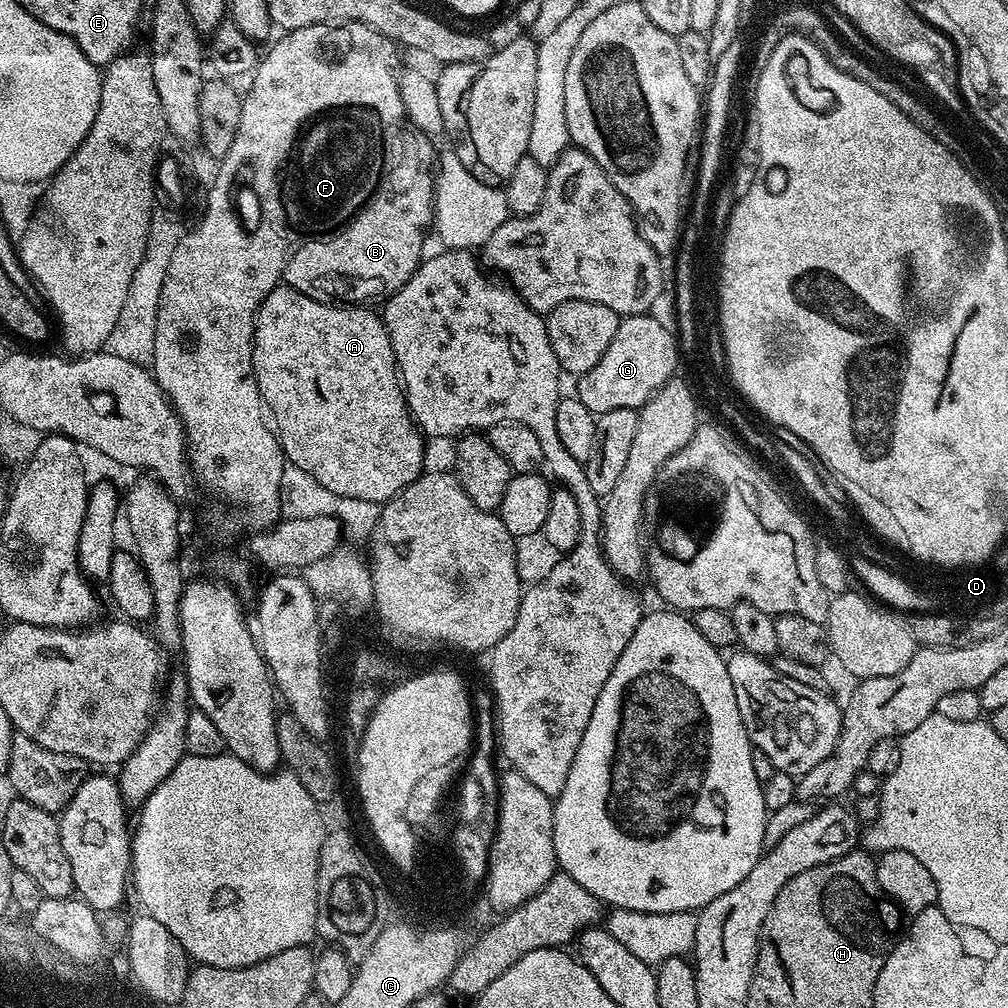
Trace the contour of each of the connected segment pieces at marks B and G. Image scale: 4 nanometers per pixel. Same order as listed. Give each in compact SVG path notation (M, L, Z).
M409 131L408 144L400 140L389 139L386 152L389 157L408 156L408 160L385 163L383 175L372 197L363 208L342 228L327 234L316 234L305 239L300 249L289 255L284 266L283 283L315 300L331 301L335 298L348 306L364 306L368 300L383 302L393 296L422 263L424 252L424 235L430 232L434 224L434 205L432 189L434 187L434 152L433 141L422 132Z
M652 314L626 316L621 319L618 334L614 334L606 354L598 358L598 366L586 370L575 381L574 395L586 406L586 410L597 416L606 414L606 410L639 410L668 380L671 380L678 357L678 340L673 329L667 328Z

